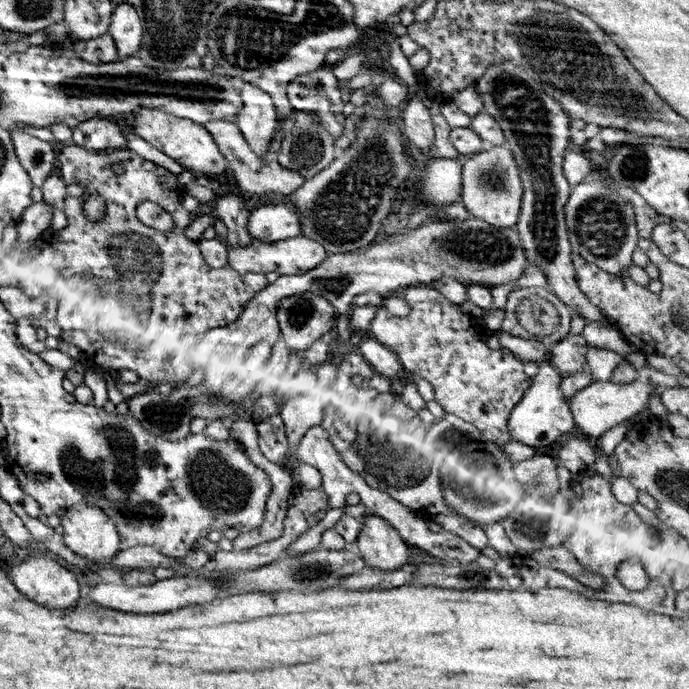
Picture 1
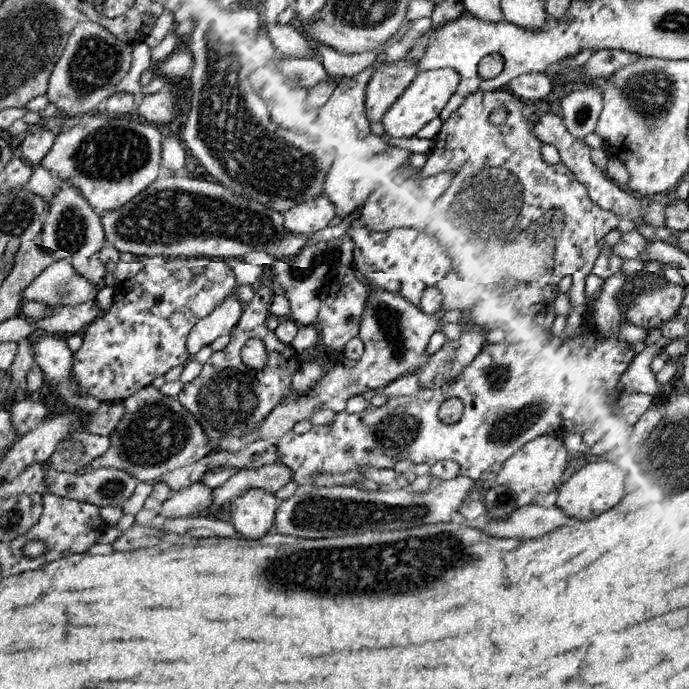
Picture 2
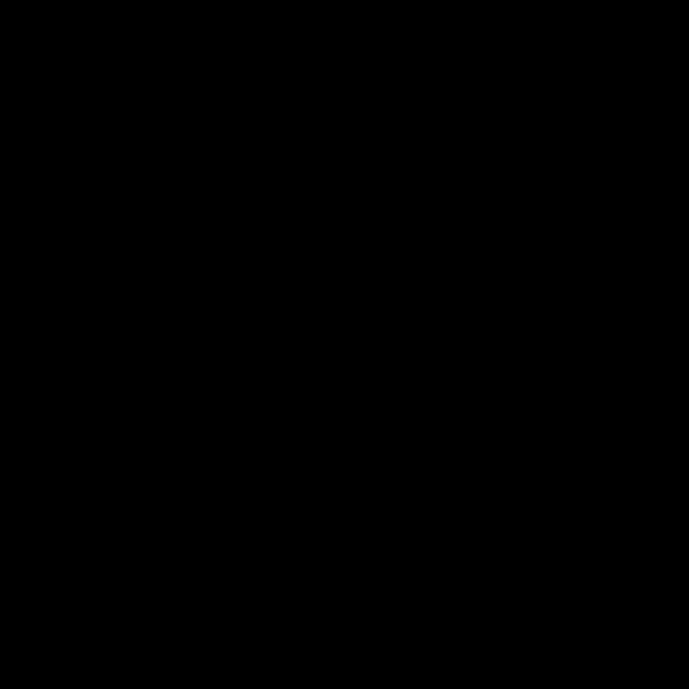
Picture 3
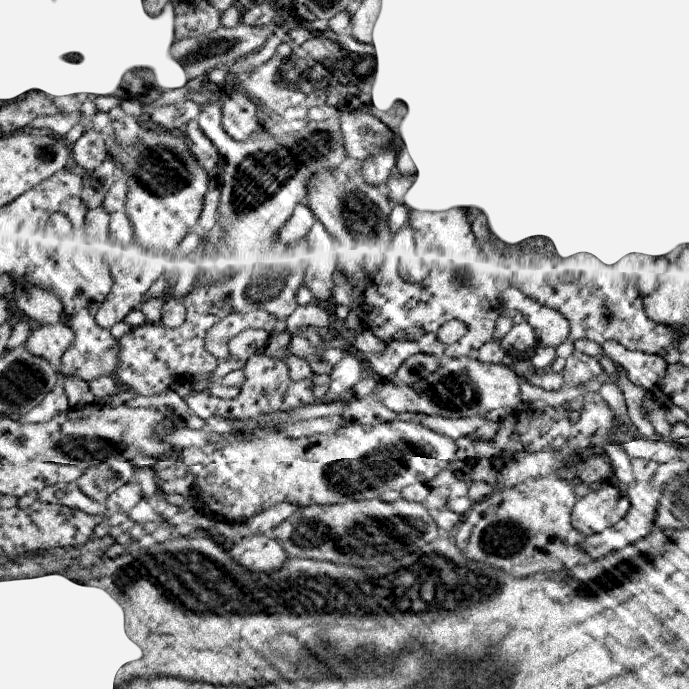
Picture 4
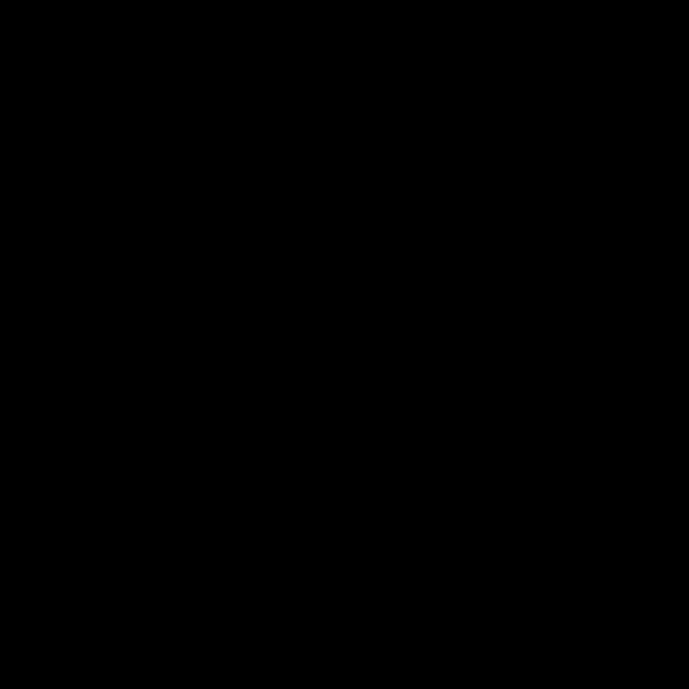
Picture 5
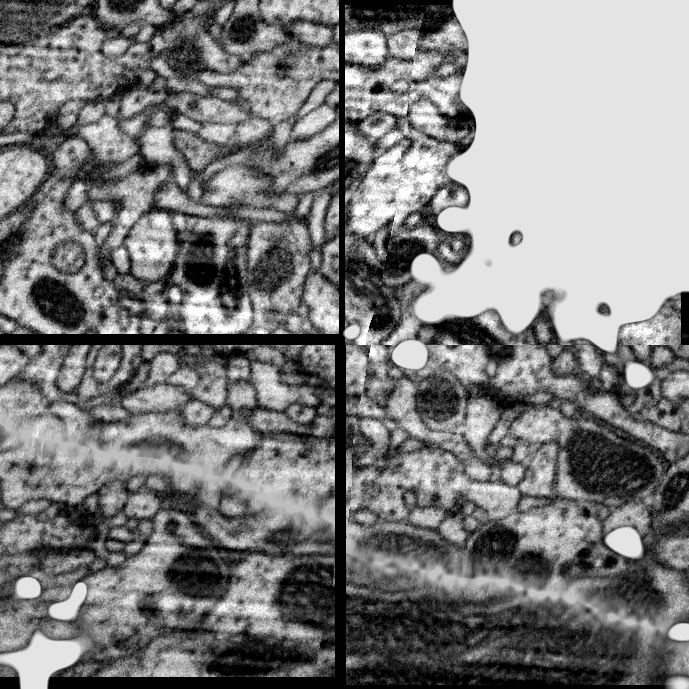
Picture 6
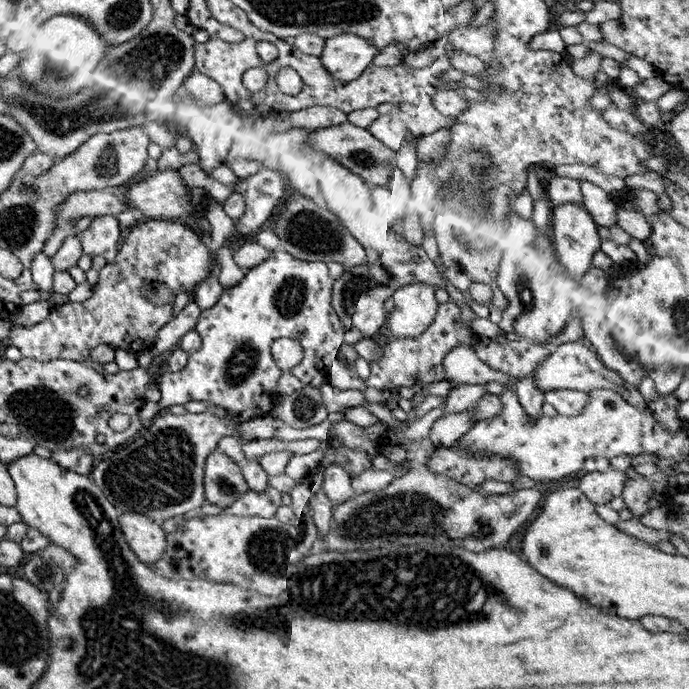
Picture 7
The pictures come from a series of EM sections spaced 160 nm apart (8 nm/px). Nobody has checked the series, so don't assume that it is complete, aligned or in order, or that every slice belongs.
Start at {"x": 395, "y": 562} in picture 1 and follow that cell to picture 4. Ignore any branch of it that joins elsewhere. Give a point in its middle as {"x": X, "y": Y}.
{"x": 264, "y": 554}

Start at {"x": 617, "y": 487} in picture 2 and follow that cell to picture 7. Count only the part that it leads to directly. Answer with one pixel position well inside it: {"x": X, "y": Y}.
{"x": 146, "y": 542}

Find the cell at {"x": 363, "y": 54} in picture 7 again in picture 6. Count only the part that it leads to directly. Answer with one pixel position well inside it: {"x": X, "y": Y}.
{"x": 369, "y": 48}

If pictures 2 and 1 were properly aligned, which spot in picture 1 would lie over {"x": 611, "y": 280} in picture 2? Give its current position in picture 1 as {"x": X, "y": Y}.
{"x": 17, "y": 355}

